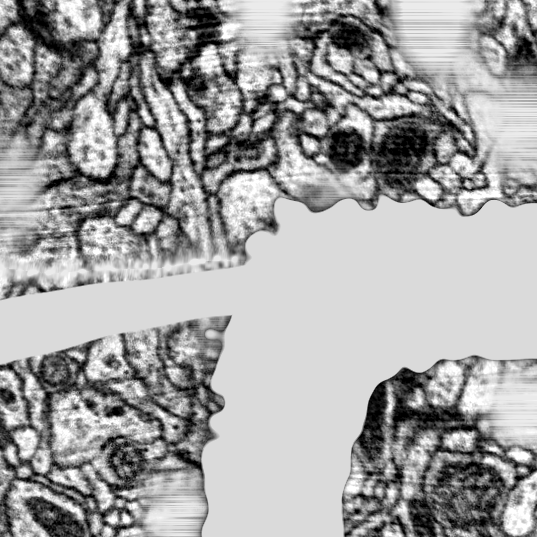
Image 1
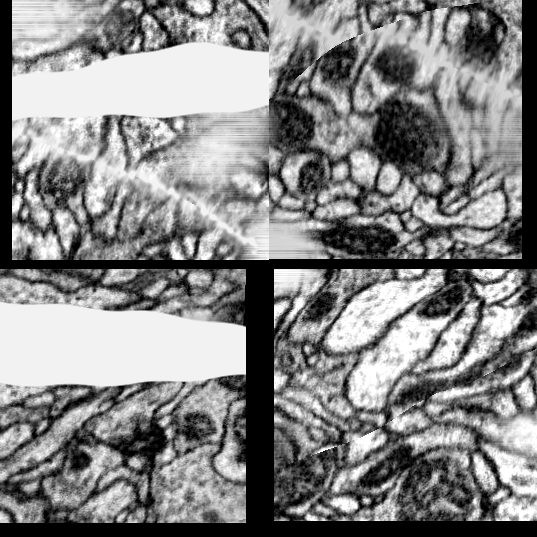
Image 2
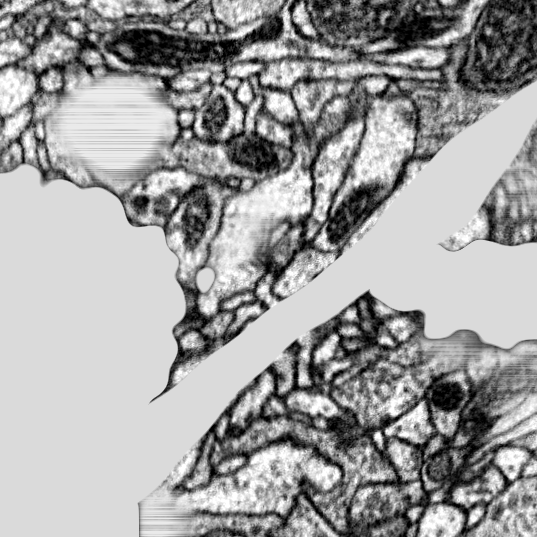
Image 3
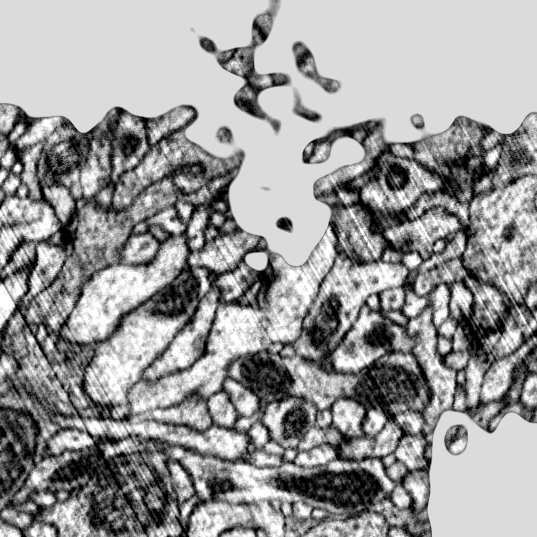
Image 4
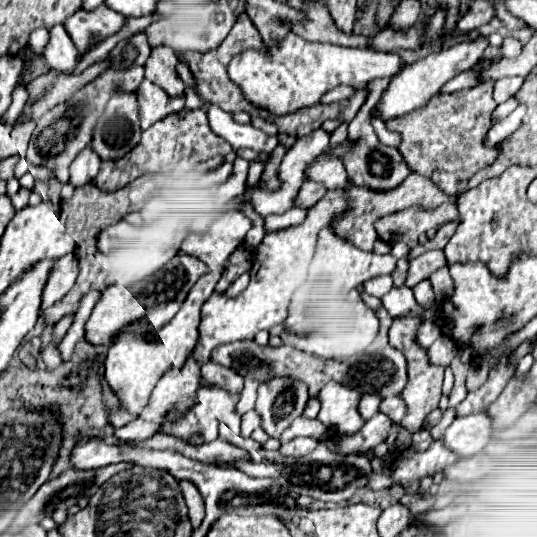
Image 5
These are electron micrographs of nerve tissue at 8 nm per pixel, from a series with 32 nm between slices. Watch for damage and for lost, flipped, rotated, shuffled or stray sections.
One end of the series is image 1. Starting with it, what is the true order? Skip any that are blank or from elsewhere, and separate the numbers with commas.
1, 2, 4, 3, 5

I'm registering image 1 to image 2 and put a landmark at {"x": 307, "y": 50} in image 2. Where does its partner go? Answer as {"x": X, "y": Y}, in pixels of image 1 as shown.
{"x": 304, "y": 191}

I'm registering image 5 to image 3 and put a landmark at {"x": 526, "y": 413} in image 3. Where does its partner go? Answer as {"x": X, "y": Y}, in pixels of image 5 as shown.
{"x": 41, "y": 101}

